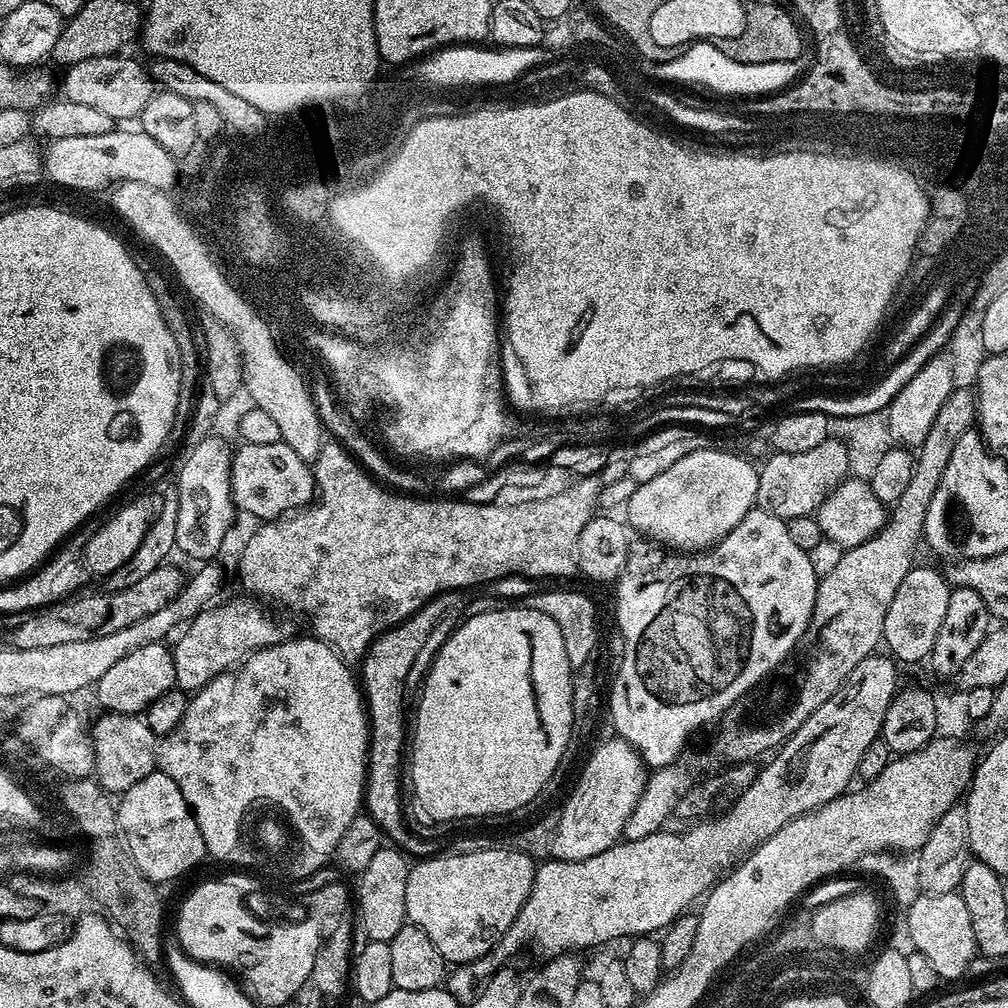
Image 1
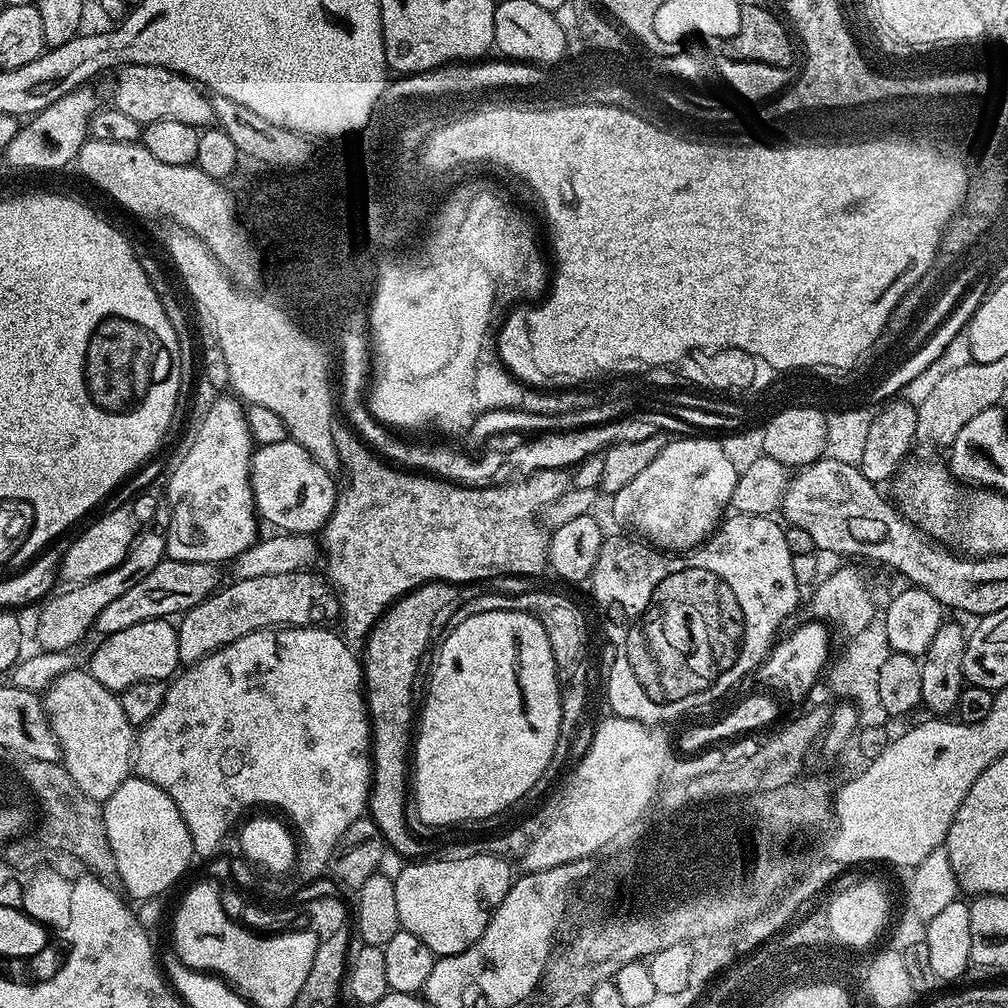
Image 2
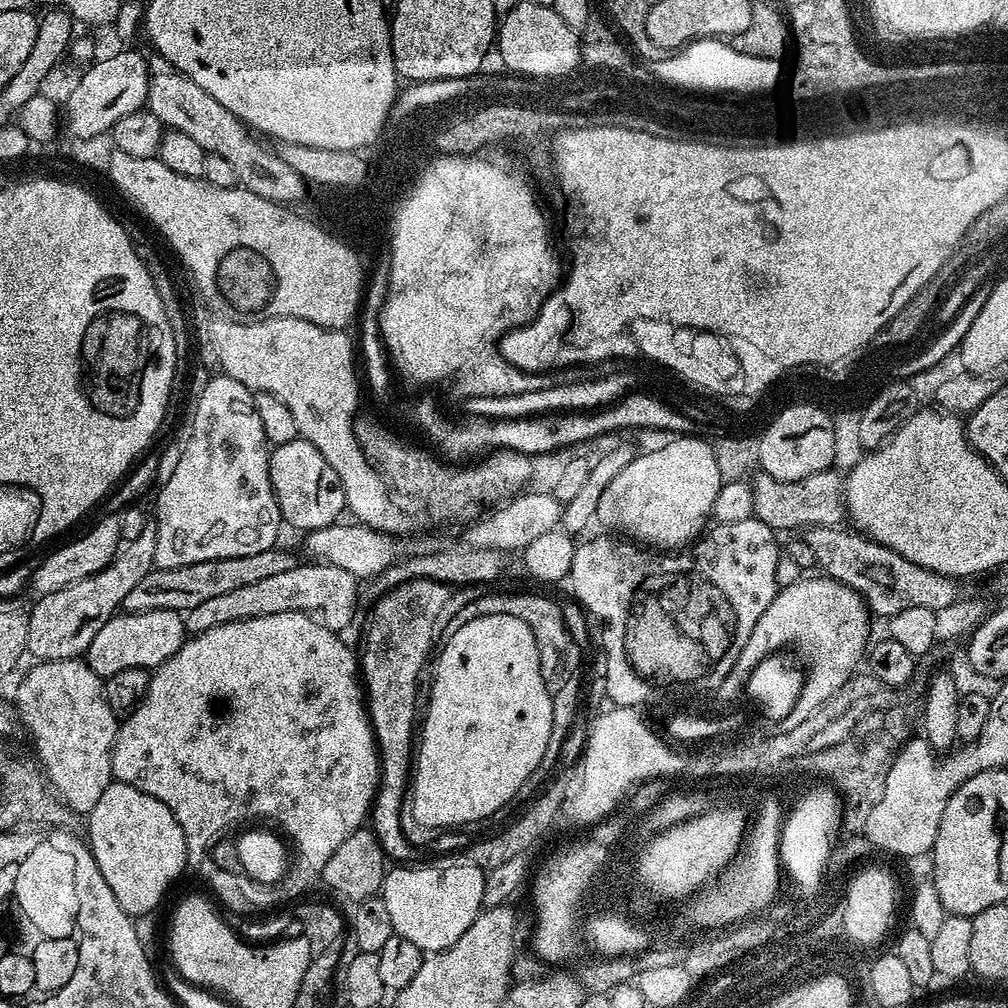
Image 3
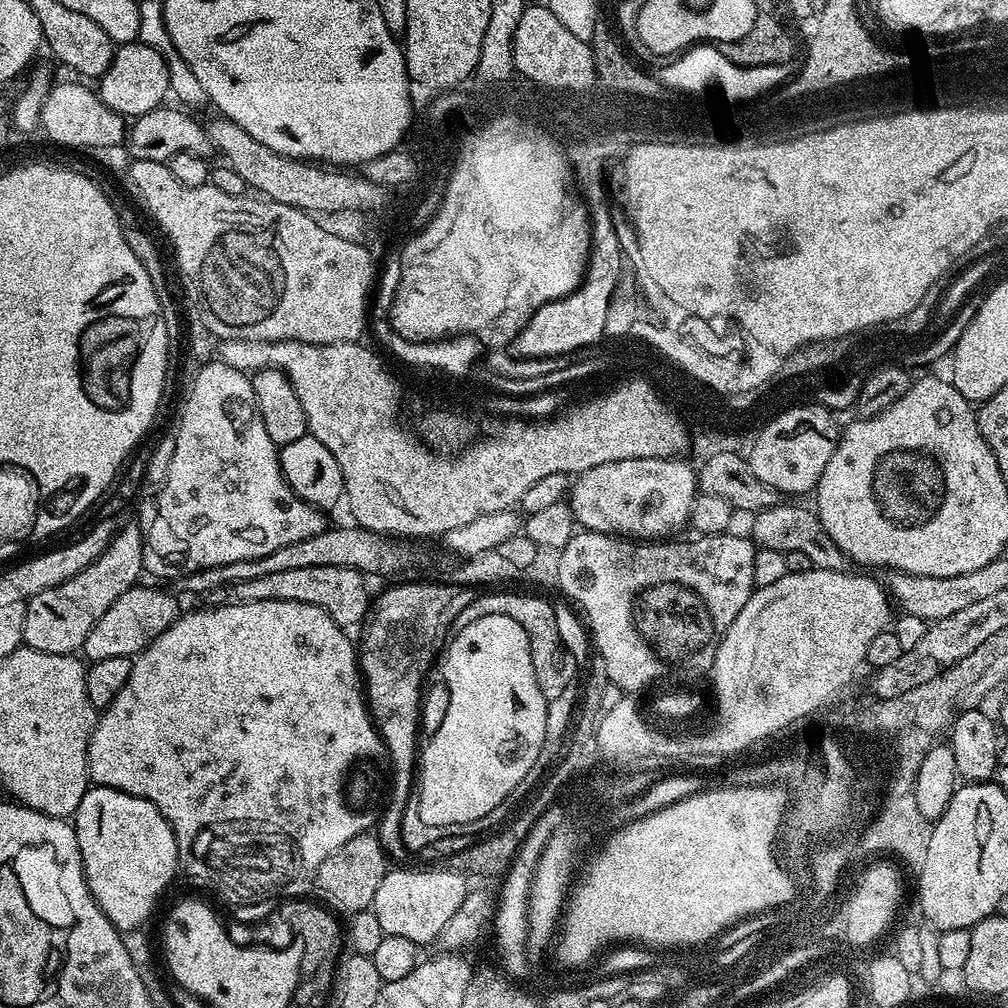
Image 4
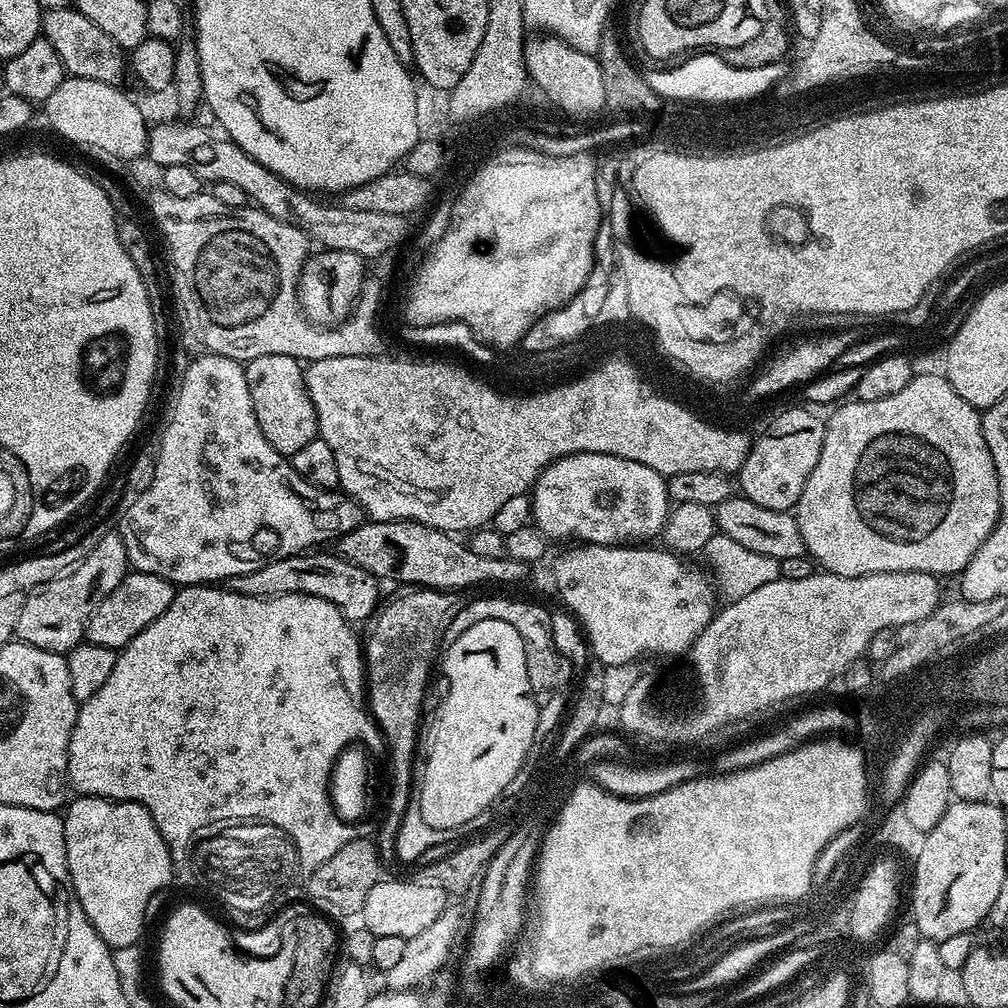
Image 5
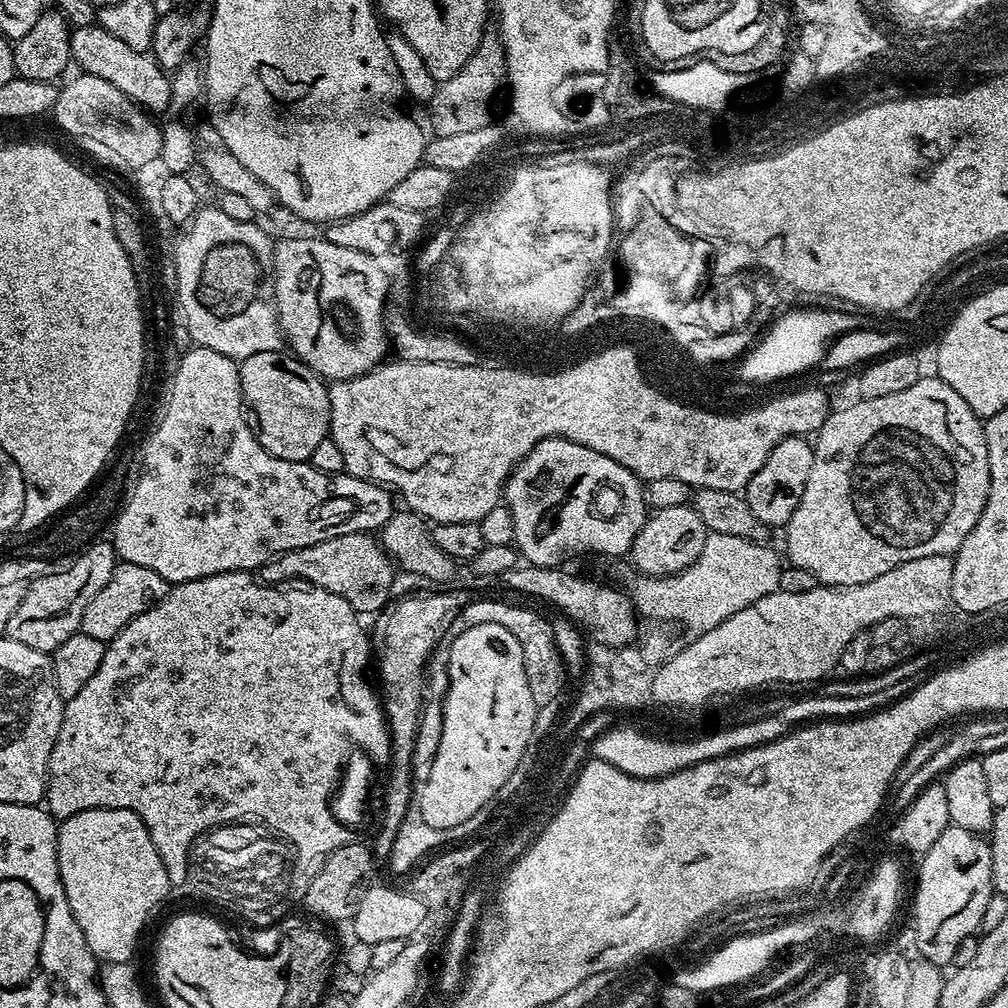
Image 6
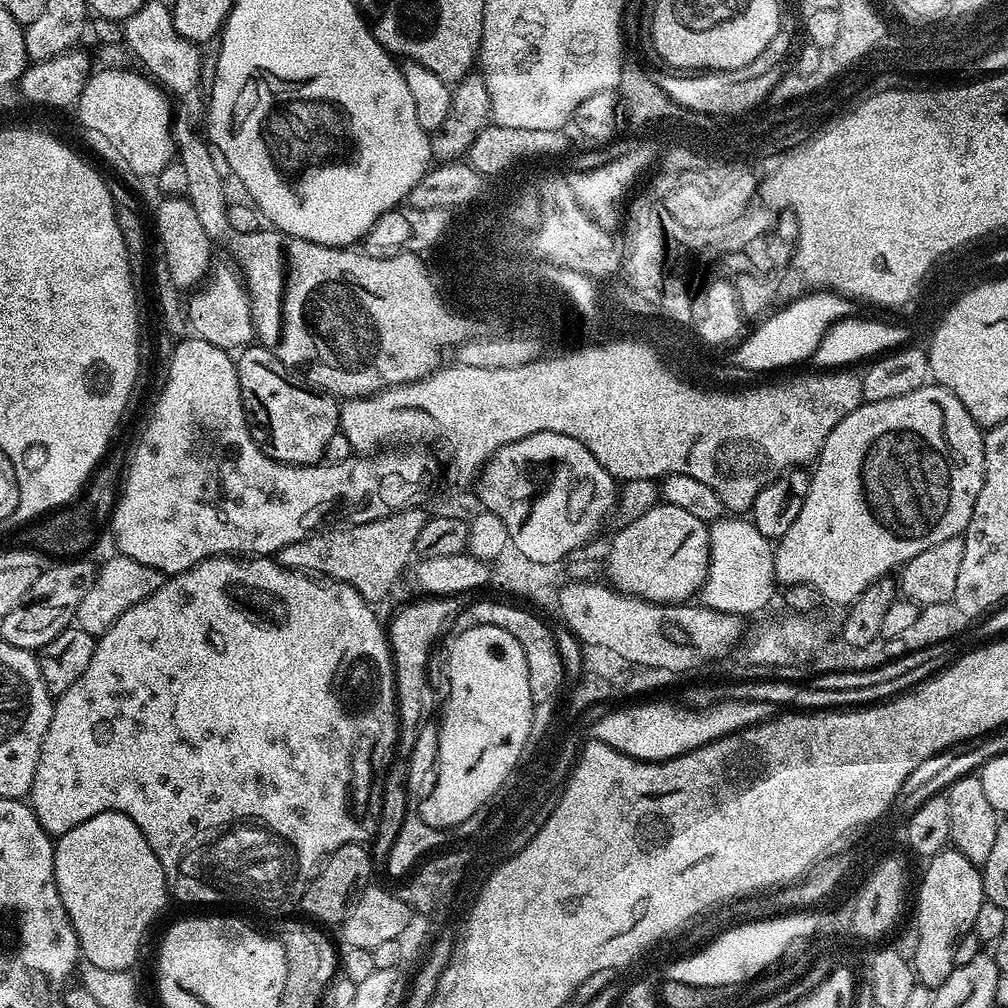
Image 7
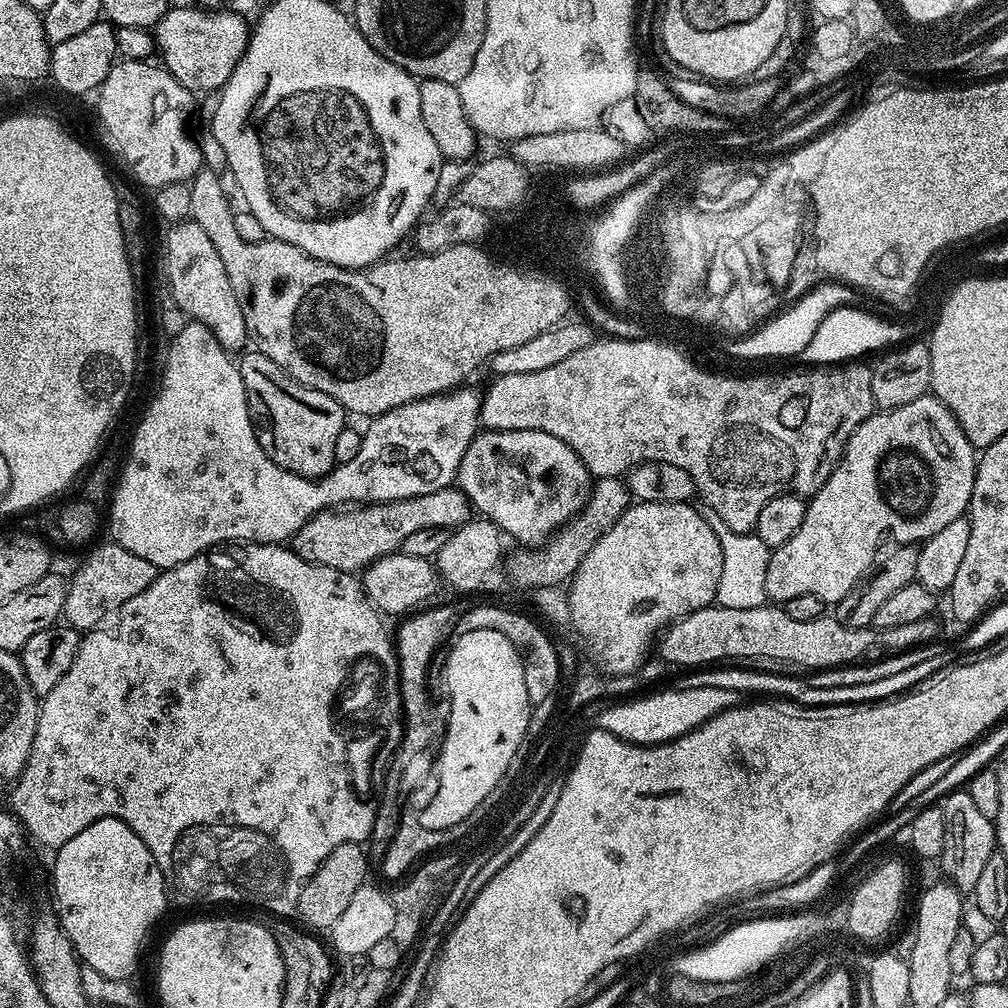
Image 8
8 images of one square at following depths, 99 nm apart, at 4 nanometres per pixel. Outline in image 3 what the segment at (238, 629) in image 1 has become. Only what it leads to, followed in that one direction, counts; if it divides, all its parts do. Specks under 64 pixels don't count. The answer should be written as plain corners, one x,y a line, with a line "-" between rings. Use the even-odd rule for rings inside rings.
298,562
294,570
285,570
282,574
273,574
270,578
262,578
250,586
241,586
238,590
230,590
227,594
218,594
198,606
194,606
184,616
184,627
189,633
205,632
214,626
222,626
226,622
245,620
266,614
282,614
283,612
306,612
320,624
325,624
334,633
343,633
343,628
352,624
356,616
356,599
360,596
361,581
357,580
350,570
323,562

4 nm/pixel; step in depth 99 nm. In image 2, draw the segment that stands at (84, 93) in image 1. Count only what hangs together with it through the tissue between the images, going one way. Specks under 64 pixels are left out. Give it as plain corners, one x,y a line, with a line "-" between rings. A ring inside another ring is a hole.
141,64
123,65
115,76
111,107
122,110
122,114
129,115
142,126
155,120
174,120
186,122
186,126
194,126
200,130
213,123
211,99
187,76
179,76
177,72
171,72
162,66

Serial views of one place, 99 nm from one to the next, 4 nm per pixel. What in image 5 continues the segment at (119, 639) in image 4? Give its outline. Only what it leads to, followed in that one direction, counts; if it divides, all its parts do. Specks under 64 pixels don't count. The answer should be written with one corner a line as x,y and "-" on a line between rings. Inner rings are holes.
129,571
122,582
118,582
118,586
114,586
114,590
110,590
110,594
102,598
102,602
98,602
92,612
92,617
88,620
87,643
117,650
126,647
134,634
142,634
142,630
146,630
146,626
150,626
154,618
166,614
166,606
174,602
177,591
177,585
158,574

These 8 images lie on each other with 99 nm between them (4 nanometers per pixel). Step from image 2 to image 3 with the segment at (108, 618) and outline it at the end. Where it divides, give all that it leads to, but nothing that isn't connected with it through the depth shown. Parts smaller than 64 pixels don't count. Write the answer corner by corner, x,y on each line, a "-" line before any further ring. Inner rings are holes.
273,546
258,554
242,554
238,558
214,558
206,562
194,562
190,566
177,568
153,568
130,594
126,594
122,605
126,612
145,612
146,610
174,610
186,614
194,606
215,598
218,594
227,594
241,586
250,586
262,578
273,574
282,574
285,570
294,570
298,556
287,552
281,546

